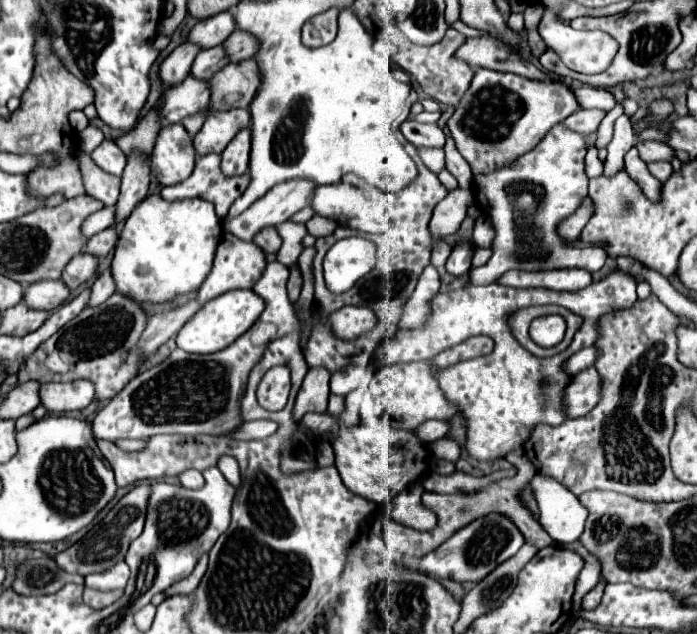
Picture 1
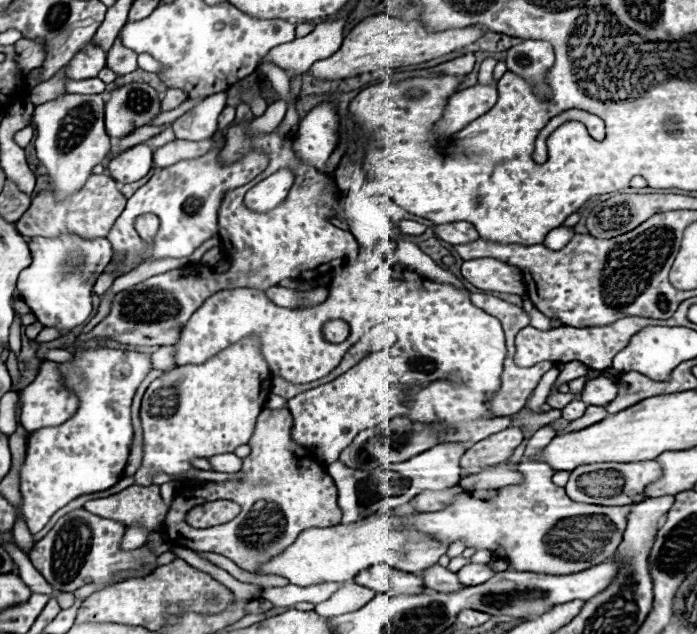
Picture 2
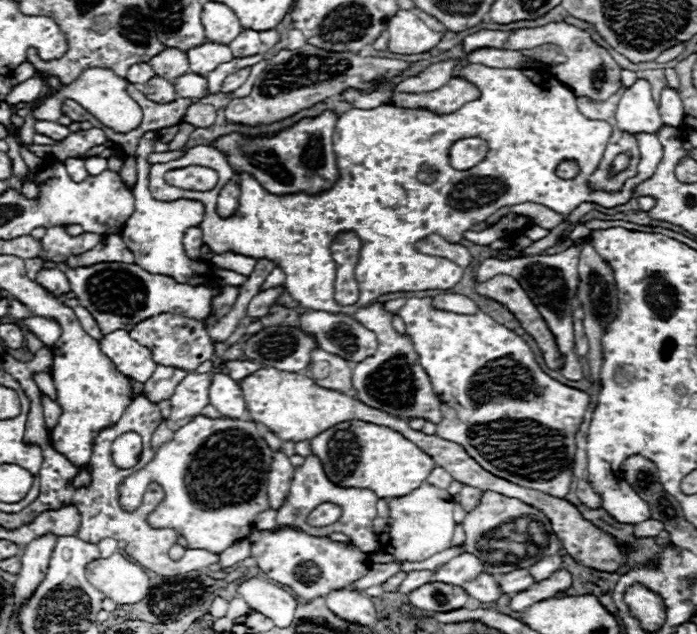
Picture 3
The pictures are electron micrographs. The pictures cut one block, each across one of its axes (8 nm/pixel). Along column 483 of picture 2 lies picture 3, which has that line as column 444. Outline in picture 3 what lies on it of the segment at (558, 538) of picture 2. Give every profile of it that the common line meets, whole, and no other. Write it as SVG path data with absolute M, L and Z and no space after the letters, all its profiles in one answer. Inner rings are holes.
M424 482L414 492L400 498L392 498L388 502L388 508L390 508L390 518L388 518L386 530L380 534L380 546L384 552L392 554L396 560L422 562L430 558L432 554L444 548L450 548L456 522L452 518L454 500L446 490Z

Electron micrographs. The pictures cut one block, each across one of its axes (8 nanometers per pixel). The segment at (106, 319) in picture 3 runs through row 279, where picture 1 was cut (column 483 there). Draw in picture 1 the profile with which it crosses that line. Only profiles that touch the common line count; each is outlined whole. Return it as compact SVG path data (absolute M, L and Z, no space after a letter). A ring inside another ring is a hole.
M480 68L458 110L448 120L458 152L472 166L472 174L488 174L496 166L532 150L546 132L580 108L576 94L562 80L528 80L500 70Z

